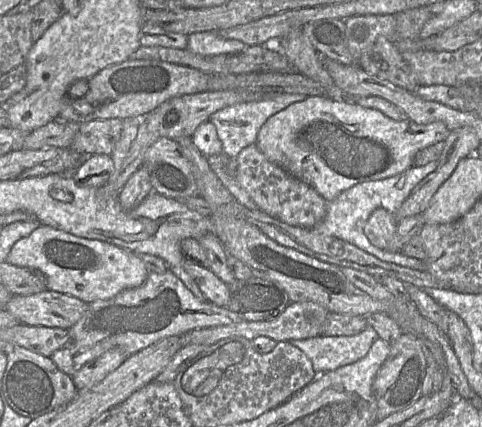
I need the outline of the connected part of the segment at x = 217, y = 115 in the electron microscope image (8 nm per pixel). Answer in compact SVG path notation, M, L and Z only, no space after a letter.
M282 94L265 100L235 104L213 113L208 121L217 129L218 137L223 146L222 154L230 158L228 173L236 176L236 158L244 148L255 143L259 130L271 116L295 103L306 100L308 97L304 94Z

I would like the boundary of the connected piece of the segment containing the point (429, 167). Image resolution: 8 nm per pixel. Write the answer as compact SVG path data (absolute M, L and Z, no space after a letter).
M439 160L423 166L413 166L392 177L356 184L343 191L334 200L328 201L325 218L310 229L319 234L342 239L383 261L393 263L393 259L400 259L400 252L387 251L374 246L365 235L364 226L371 213L377 208L384 208L390 213L396 214L416 185L434 172L438 165Z

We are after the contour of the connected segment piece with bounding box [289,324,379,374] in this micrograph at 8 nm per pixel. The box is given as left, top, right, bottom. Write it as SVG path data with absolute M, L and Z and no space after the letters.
M368 324L362 332L353 336L318 335L306 339L293 339L289 340L289 342L301 349L307 355L307 357L311 360L313 369L317 374L323 374L360 360L368 353L372 344L378 338L378 333Z

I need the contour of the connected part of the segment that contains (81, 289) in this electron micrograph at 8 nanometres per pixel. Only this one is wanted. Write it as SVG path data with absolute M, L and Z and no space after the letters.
M44 225L18 240L5 262L41 274L46 290L73 296L86 304L112 298L125 289L136 288L145 282L150 273L135 253Z

